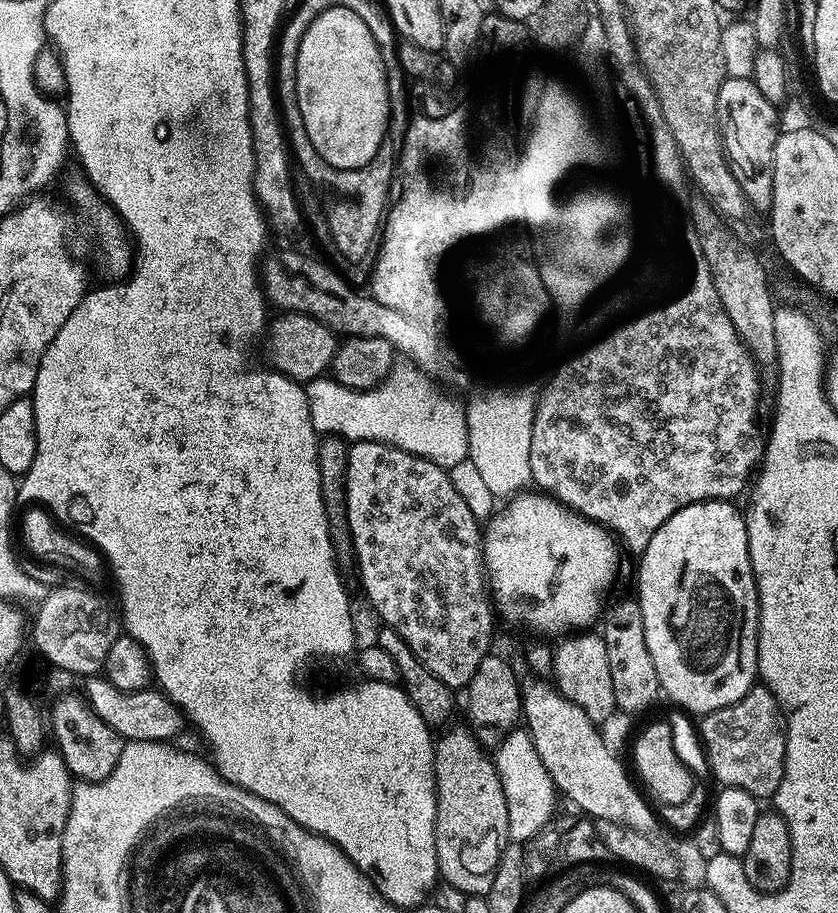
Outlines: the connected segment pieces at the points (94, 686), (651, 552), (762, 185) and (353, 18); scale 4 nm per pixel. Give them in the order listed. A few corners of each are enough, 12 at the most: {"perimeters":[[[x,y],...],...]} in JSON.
{"perimeters":[[[83,681],[86,703],[118,735],[171,742],[180,710],[159,690]],[[703,500],[640,560],[661,693],[707,714],[758,680],[748,521]],[[729,75],[716,119],[734,178],[771,209],[781,125],[751,78]],[[324,8],[296,59],[308,143],[348,174],[381,155],[382,54]]]}

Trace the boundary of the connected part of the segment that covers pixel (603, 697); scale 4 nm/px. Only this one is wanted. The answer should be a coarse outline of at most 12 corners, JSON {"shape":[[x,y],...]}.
{"shape":[[568,634],[551,675],[572,708],[617,711],[603,635]]}

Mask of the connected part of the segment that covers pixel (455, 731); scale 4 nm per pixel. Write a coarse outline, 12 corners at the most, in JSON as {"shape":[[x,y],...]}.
{"shape":[[467,723],[435,737],[443,883],[487,896],[508,838],[502,778]]}

